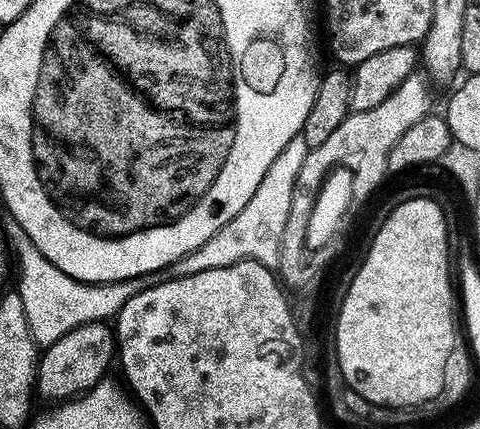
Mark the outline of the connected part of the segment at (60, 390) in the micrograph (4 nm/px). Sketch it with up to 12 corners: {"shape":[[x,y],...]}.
{"shape":[[107,323],[83,324],[39,357],[35,387],[75,400],[117,356]]}

